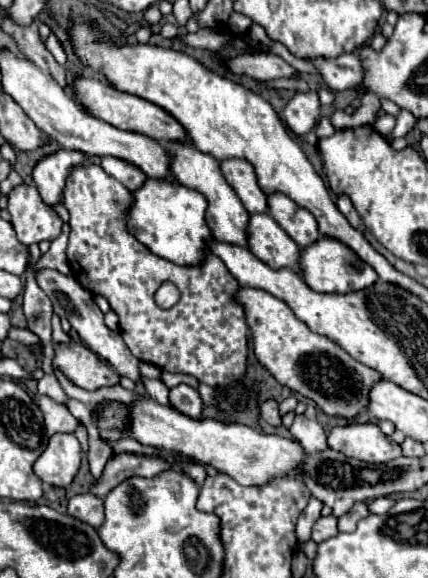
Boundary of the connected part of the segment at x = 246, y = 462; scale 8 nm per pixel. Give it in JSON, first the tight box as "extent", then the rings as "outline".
{"extent":[128,396,304,486],"outline":[[[138,396],[128,404],[128,436],[144,446],[164,448],[192,462],[210,464],[218,472],[232,476],[242,486],[260,486],[274,476],[288,476],[298,470],[304,458],[304,448],[294,440],[262,434],[242,424],[224,424],[212,418],[194,420],[172,406],[158,404],[150,396]]]}

